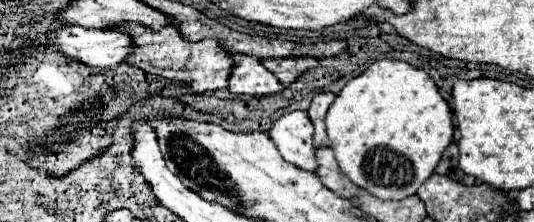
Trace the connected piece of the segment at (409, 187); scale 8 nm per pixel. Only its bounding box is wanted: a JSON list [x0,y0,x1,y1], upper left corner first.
[326,60,454,200]

